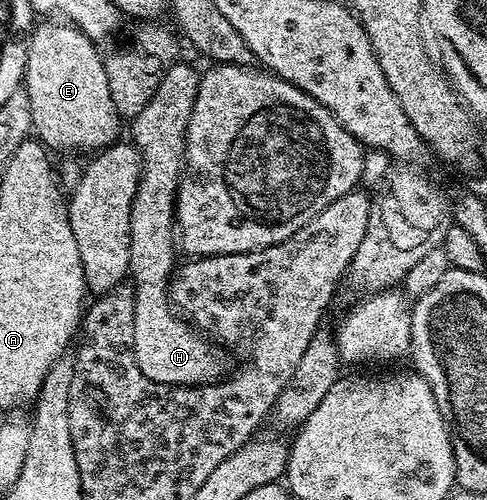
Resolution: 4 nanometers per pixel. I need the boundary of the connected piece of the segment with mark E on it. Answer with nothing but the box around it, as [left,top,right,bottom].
[24,19,120,151]

